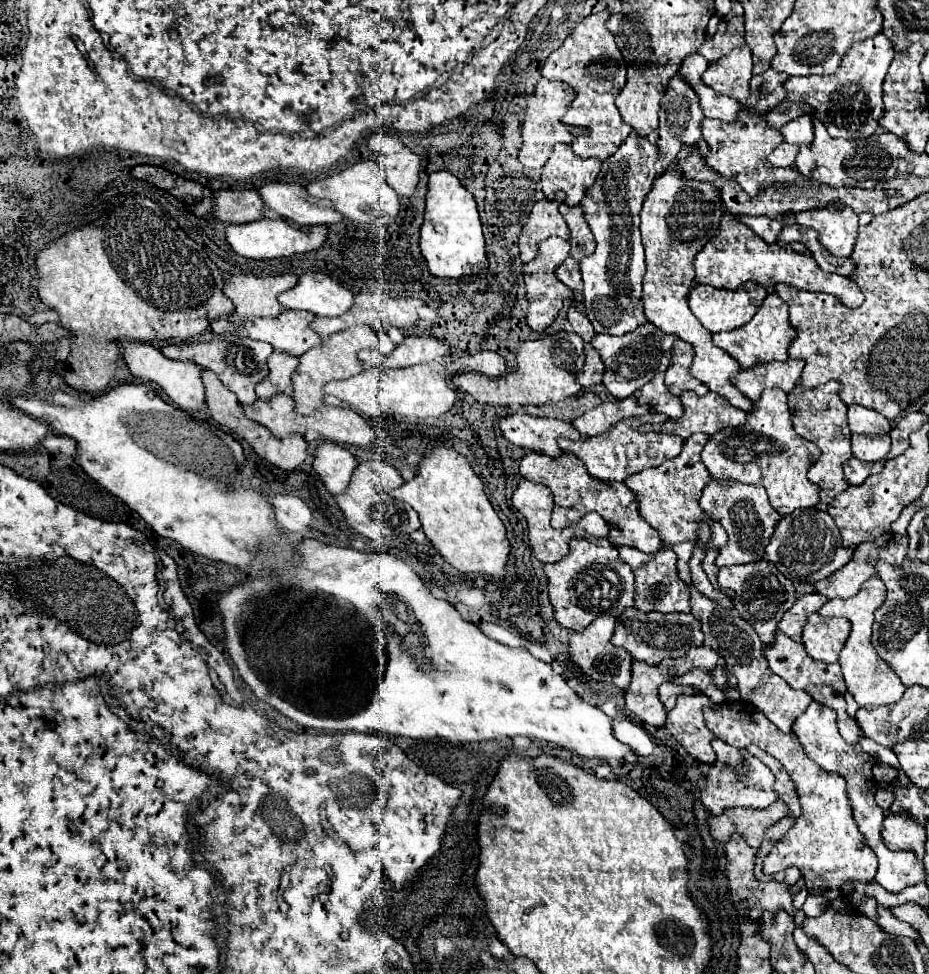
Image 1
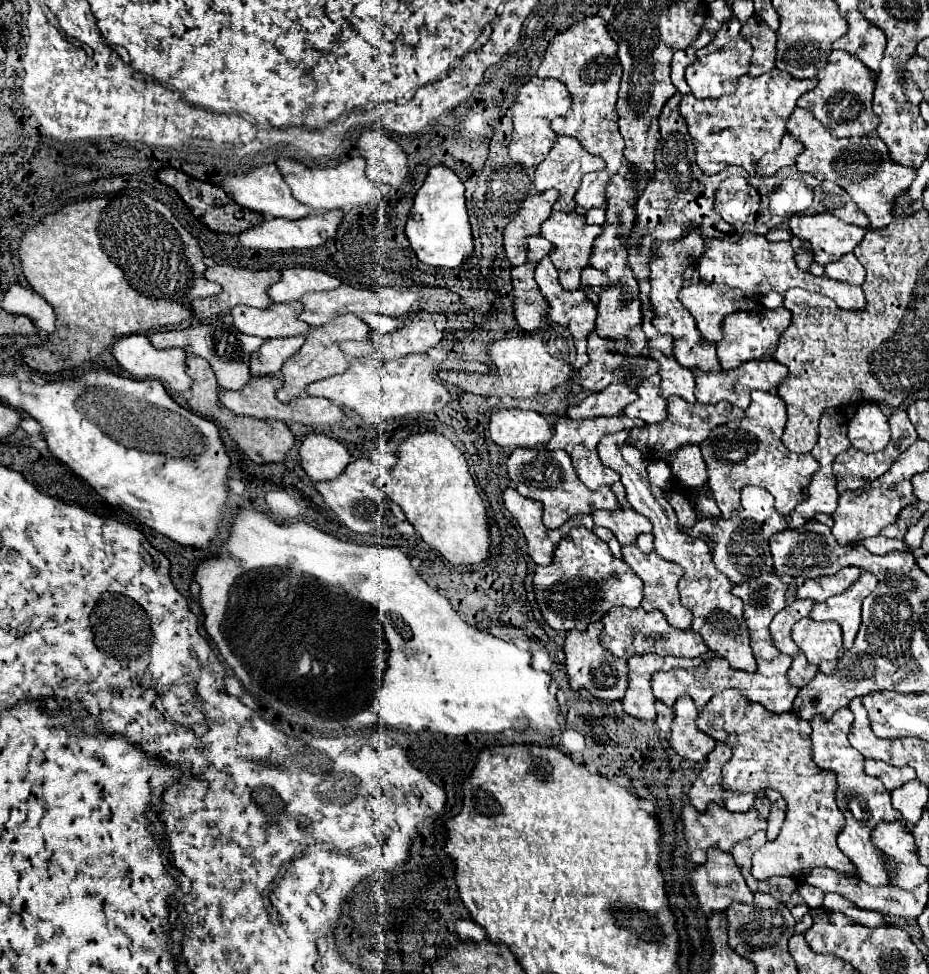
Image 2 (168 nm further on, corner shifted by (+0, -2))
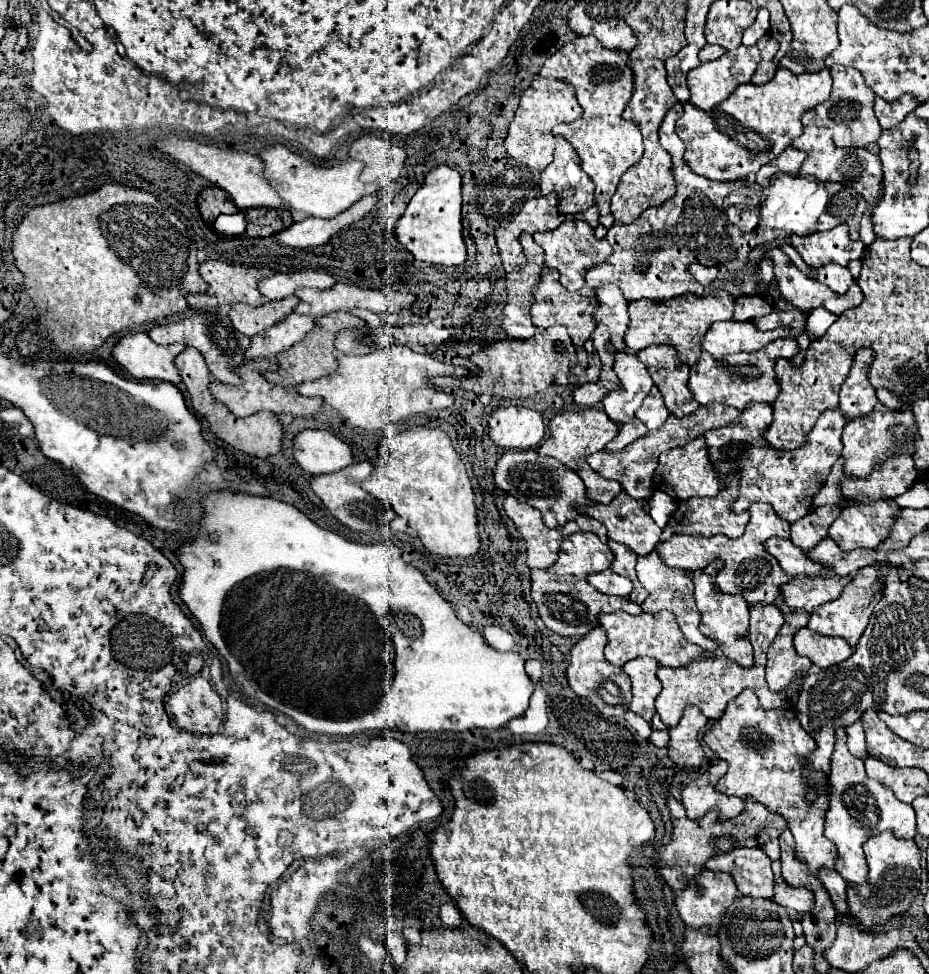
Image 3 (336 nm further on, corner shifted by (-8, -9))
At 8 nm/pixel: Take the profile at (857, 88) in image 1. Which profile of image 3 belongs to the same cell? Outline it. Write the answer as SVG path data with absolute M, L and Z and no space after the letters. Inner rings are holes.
M833 66L831 68L831 76L833 76L833 90L829 100L825 100L823 104L807 110L801 120L803 124L819 124L825 126L833 132L833 142L835 146L847 148L847 146L863 146L867 148L869 144L877 142L877 138L881 136L881 126L875 118L873 112L873 90L869 90L861 78L861 74L857 74L857 70L853 68L843 68L843 66Z

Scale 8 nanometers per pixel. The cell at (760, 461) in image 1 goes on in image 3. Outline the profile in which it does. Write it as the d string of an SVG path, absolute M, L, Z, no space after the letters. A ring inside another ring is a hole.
M751 402L741 412L739 420L705 432L705 440L709 444L709 456L717 466L719 486L725 486L725 474L729 474L729 470L741 470L741 494L737 502L733 502L733 510L747 510L753 502L765 502L773 506L779 518L793 524L807 514L813 496L821 490L835 460L841 456L841 432L847 420L839 406L827 410L817 418L805 446L791 452L779 452L765 444L763 430L769 426L771 420L773 412L769 404Z

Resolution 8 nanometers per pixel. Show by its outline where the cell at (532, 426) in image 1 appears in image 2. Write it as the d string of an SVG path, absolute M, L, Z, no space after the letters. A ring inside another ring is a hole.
M499 409L491 413L489 433L501 447L545 447L553 437L553 427L535 411Z

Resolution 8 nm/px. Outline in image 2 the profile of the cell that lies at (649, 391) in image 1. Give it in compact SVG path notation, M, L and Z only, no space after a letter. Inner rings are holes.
M651 375L649 379L645 379L645 383L641 383L641 387L637 389L639 399L625 407L625 415L639 417L645 423L661 423L667 415L667 399L659 395L659 383L659 375Z

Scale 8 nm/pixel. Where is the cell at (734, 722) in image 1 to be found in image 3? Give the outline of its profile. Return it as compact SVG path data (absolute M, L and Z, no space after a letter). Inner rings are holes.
M743 690L743 694L729 702L721 720L703 734L703 740L719 760L729 764L727 774L715 784L721 794L753 798L771 812L783 816L795 836L797 858L809 862L813 874L817 874L821 866L833 866L837 850L833 850L833 844L823 834L829 786L823 774L813 774L809 782L801 774L799 760L815 750L815 742L797 722L795 710L765 710L753 690ZM811 784L817 784L821 790L817 802L805 802L803 798Z

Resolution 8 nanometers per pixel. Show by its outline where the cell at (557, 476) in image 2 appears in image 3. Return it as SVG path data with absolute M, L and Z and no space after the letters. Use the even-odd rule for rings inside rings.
M509 450L509 452L505 452L497 460L497 466L493 468L493 478L495 478L495 484L503 492L515 496L519 502L525 502L525 504L541 510L543 522L549 528L563 526L565 522L577 518L577 512L569 506L571 502L593 504L593 502L589 502L589 498L585 494L581 478L573 470L561 466L561 462L557 462L553 458L541 458L535 450Z

